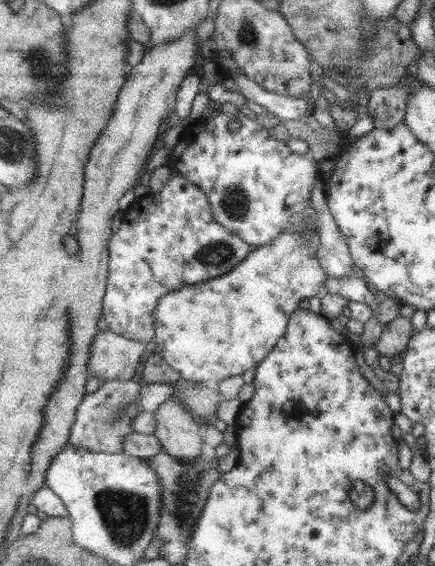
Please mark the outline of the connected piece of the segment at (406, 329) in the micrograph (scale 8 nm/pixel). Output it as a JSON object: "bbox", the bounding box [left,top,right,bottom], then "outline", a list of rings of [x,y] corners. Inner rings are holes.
{"bbox":[374,316,414,356],"outline":[[[398,316],[395,320],[383,325],[383,330],[374,348],[382,356],[394,356],[396,352],[407,348],[408,340],[414,332],[409,318]]]}

